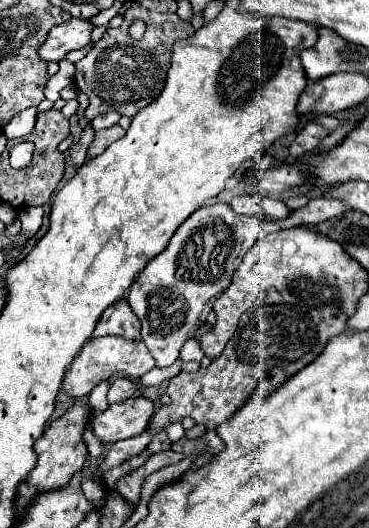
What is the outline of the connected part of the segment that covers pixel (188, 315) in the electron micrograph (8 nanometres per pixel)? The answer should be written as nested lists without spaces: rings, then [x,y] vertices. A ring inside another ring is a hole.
[[[312,198],[304,208],[294,210],[284,220],[264,220],[262,216],[236,216],[228,204],[214,204],[196,210],[172,236],[166,252],[160,252],[132,284],[128,304],[142,324],[142,340],[154,360],[174,363],[188,338],[206,322],[214,300],[230,286],[234,270],[244,254],[264,236],[306,224],[320,224],[350,210],[350,204],[334,198]]]

